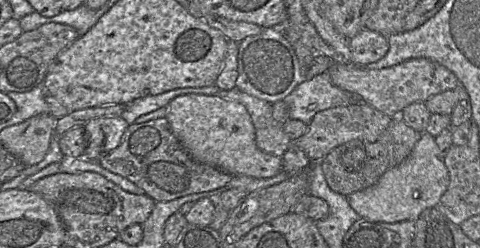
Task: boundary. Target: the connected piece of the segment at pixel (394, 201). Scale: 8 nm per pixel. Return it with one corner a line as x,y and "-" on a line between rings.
421,133
410,155
399,165
386,171
376,184
347,196
349,205
362,218
371,222
395,223
416,221
428,208
438,205
449,185
449,173
439,156
435,137

